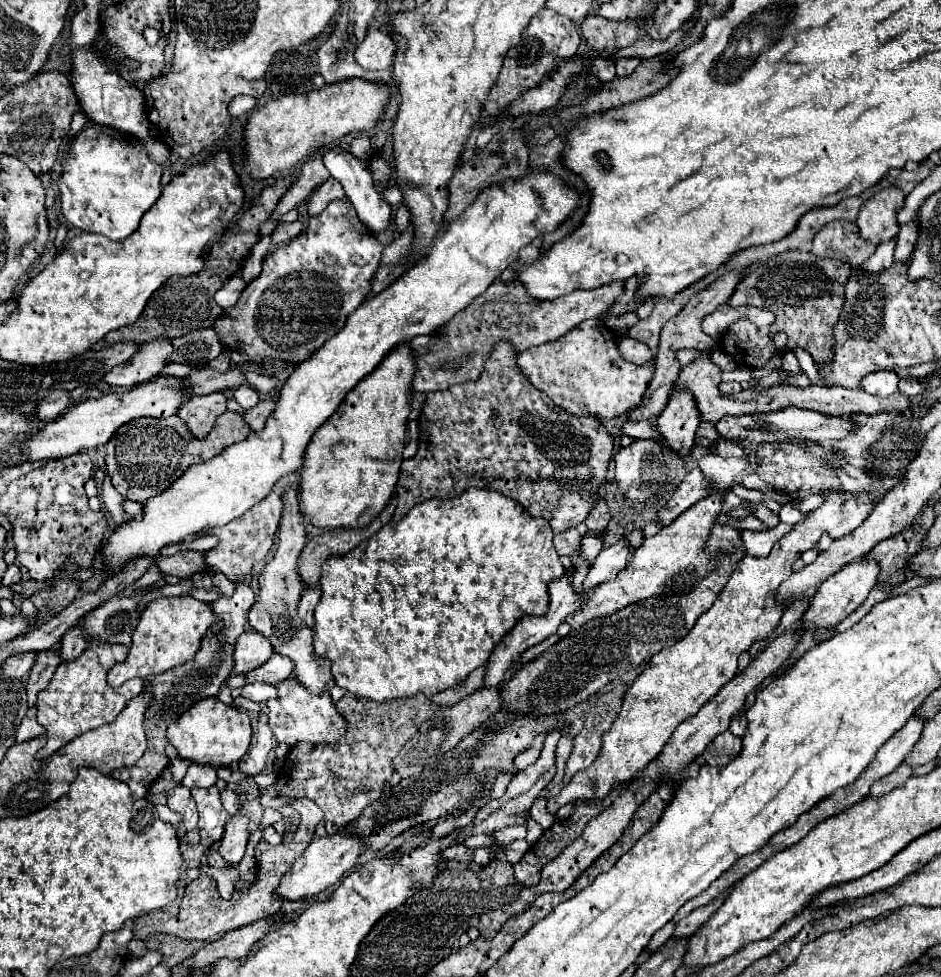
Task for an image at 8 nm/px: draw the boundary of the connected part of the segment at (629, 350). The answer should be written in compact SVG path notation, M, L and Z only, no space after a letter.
M623 335L617 341L617 351L621 353L621 357L625 357L627 361L631 361L635 365L643 365L643 363L651 361L651 357L653 357L653 353L647 349L647 345L631 339L629 335Z

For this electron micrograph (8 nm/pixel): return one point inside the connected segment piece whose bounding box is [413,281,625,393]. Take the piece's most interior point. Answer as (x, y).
(505, 311)

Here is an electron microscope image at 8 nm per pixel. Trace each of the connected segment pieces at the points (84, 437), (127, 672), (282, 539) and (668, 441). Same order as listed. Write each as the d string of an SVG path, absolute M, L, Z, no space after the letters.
M153 377L127 393L107 393L99 399L87 399L75 407L71 407L65 415L57 417L55 421L47 423L37 435L33 435L23 447L23 461L33 459L55 459L67 457L71 453L81 453L93 449L97 445L105 445L111 435L127 421L137 417L171 417L177 415L179 407L189 399L191 385L187 379L181 377Z
M191 595L185 597L161 597L147 603L141 613L139 625L133 633L133 643L129 647L129 655L123 663L117 663L107 673L107 683L111 687L123 685L127 679L147 679L151 675L159 675L183 661L189 661L207 633L207 629L215 623L213 609L205 601L197 601Z
M287 489L285 509L283 509L283 517L281 517L281 531L279 531L279 549L273 555L273 559L263 567L263 573L259 577L259 595L257 595L257 599L255 599L255 603L249 611L249 625L271 641L275 653L285 655L293 661L293 665L295 665L293 673L301 681L301 685L305 685L311 693L321 693L323 687L327 689L327 685L323 685L323 681L331 679L331 671L329 671L331 663L325 657L315 655L315 651L313 651L313 629L307 627L298 615L299 597L301 597L301 591L303 591L303 581L297 573L297 559L299 559L299 553L301 553L303 547L305 547L305 515L301 513L297 493L293 489Z
M673 387L667 407L657 417L657 429L663 435L663 445L679 455L687 455L693 449L695 433L701 425L701 415L691 391L677 391Z

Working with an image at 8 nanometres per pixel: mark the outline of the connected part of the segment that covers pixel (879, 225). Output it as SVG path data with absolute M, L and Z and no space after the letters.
M885 187L875 193L869 201L863 203L859 211L859 233L877 245L893 239L899 233L899 225L895 225L895 213L903 207L903 203L905 195L899 187Z

